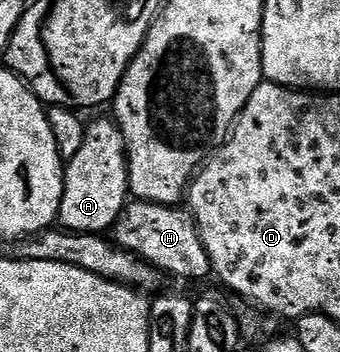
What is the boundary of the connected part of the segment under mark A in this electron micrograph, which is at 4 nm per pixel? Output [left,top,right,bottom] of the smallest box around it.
[57,117,131,234]

